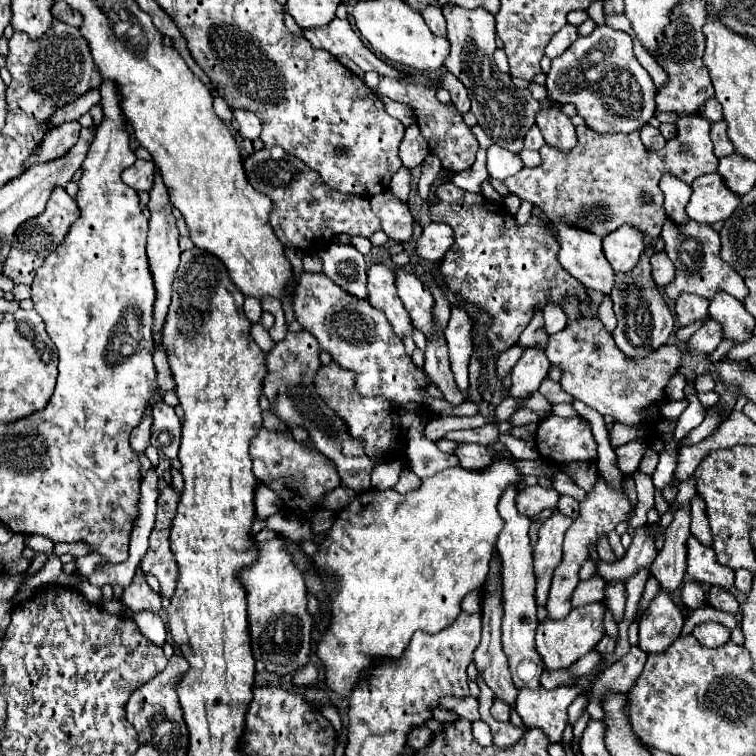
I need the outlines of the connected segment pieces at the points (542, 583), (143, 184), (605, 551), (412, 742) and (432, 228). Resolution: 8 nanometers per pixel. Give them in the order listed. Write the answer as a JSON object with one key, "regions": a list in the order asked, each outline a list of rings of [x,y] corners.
{"regions":[[[[559,512],[547,518],[539,528],[539,542],[535,546],[535,576],[537,576],[537,606],[545,606],[553,570],[561,562],[563,554],[563,534],[571,520]]],[[[137,160],[123,172],[123,182],[133,190],[151,190],[155,180],[155,164],[149,160]]],[[[603,538],[603,540],[597,544],[597,554],[599,554],[599,558],[605,560],[605,562],[615,562],[615,560],[617,560],[617,556],[613,554],[607,538]]],[[[413,726],[413,730],[409,732],[409,742],[407,742],[407,746],[413,748],[413,750],[419,750],[419,748],[423,748],[431,738],[433,738],[433,732],[431,732],[429,728]]],[[[431,222],[417,240],[417,254],[421,260],[437,262],[445,256],[449,246],[453,246],[453,230],[441,222]]]]}

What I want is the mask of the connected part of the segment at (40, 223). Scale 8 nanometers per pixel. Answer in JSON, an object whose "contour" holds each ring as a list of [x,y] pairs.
{"contour":[[[57,188],[53,190],[47,208],[43,210],[43,214],[39,214],[37,218],[31,218],[29,222],[21,224],[17,228],[17,234],[13,236],[13,244],[11,244],[11,252],[9,258],[3,262],[3,276],[11,278],[15,284],[33,284],[35,278],[35,270],[45,262],[45,258],[63,242],[63,238],[67,236],[71,224],[79,218],[79,208],[75,198],[71,198],[65,188]]]}

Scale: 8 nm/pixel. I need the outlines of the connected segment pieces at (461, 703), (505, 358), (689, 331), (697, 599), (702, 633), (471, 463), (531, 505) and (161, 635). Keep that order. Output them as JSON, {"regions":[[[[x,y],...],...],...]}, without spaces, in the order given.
{"regions":[[[[471,694],[465,698],[441,698],[441,708],[449,708],[469,722],[475,722],[479,718],[479,704],[477,698],[473,698]]],[[[515,345],[500,354],[496,361],[497,376],[500,380],[503,380],[513,366],[515,366],[521,357],[523,350],[524,349],[521,346]]],[[[708,316],[706,320],[704,321],[697,321],[692,324],[689,324],[688,326],[679,328],[677,330],[677,338],[679,338],[679,342],[685,342],[685,340],[689,340],[691,336],[699,329],[701,326],[704,325],[704,323],[709,320],[710,317]]],[[[691,580],[691,582],[683,584],[683,588],[681,588],[681,600],[683,600],[683,604],[687,608],[697,610],[697,608],[701,608],[705,604],[705,594],[703,594],[701,586]]],[[[701,622],[693,628],[693,636],[703,646],[709,646],[709,648],[717,648],[717,646],[729,642],[729,634],[731,634],[731,630],[719,622]]],[[[459,442],[455,448],[455,456],[459,458],[459,464],[467,470],[479,470],[491,464],[493,454],[487,446],[481,444],[469,444],[469,442]]],[[[523,486],[517,494],[517,510],[527,516],[527,518],[535,518],[539,512],[543,512],[545,508],[555,508],[559,500],[559,492],[551,490],[551,488],[543,488],[543,486]]],[[[139,612],[135,614],[135,622],[139,626],[139,630],[157,646],[163,646],[167,640],[167,628],[163,624],[163,620],[159,618],[159,614],[151,614],[151,612]]]]}

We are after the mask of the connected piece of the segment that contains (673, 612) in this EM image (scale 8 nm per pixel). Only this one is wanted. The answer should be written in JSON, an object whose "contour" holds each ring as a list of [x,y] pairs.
{"contour":[[[659,592],[645,614],[639,620],[639,648],[649,652],[663,652],[681,634],[685,616],[681,608],[667,596]]]}

